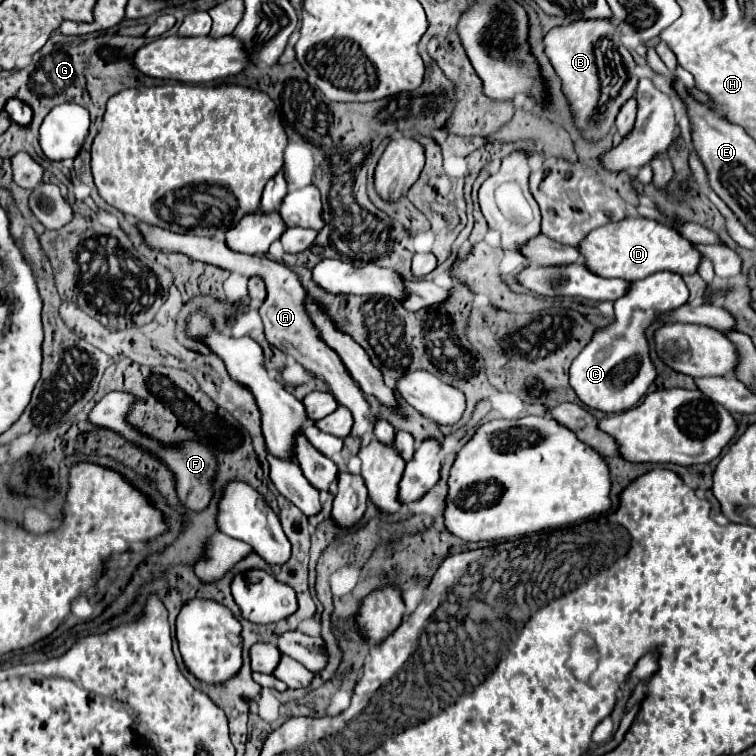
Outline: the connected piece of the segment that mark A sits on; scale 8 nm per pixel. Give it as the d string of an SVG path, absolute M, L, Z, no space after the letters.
M138 223L138 229L144 233L146 241L150 247L156 247L160 251L180 251L188 257L194 257L202 263L212 263L216 267L240 273L240 275L260 275L266 283L268 289L268 297L264 301L264 305L260 307L260 317L264 321L264 329L266 329L266 339L282 349L286 355L294 357L296 363L300 363L304 369L312 371L314 375L322 377L328 385L332 395L336 397L336 401L344 407L348 407L352 411L354 417L354 427L352 427L352 437L358 437L364 443L368 443L370 439L374 439L374 425L380 419L380 415L372 413L372 407L366 399L366 395L360 391L360 385L350 377L350 373L346 371L344 363L340 361L338 353L334 353L322 339L320 331L316 329L316 325L310 319L310 313L306 309L306 289L302 287L302 283L298 281L298 277L284 265L284 263L276 263L264 255L242 255L242 253L234 253L226 247L226 243L208 239L208 237L196 237L196 235L180 235L180 233L172 233L172 231L164 231L160 227L152 227L148 229L146 223Z

